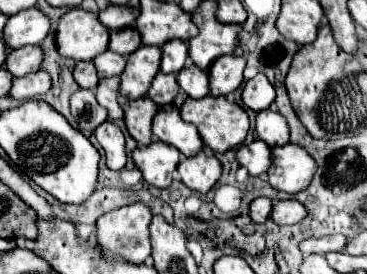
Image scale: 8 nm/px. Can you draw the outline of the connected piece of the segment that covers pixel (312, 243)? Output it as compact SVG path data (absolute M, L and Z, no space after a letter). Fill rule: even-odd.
M323 236L323 238L309 238L299 244L303 256L309 254L329 254L329 252L341 252L347 244L345 236Z

